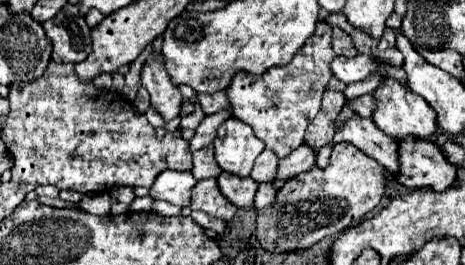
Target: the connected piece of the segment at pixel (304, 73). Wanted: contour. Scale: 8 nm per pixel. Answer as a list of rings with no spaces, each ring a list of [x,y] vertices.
[[[318,23],[312,39],[300,47],[292,63],[284,67],[272,67],[272,71],[266,71],[264,75],[248,75],[246,71],[238,71],[226,89],[234,117],[248,123],[266,143],[266,147],[278,157],[286,157],[302,145],[304,129],[320,111],[322,93],[332,79],[330,61],[336,57],[330,41],[332,27],[328,27],[328,23]]]

